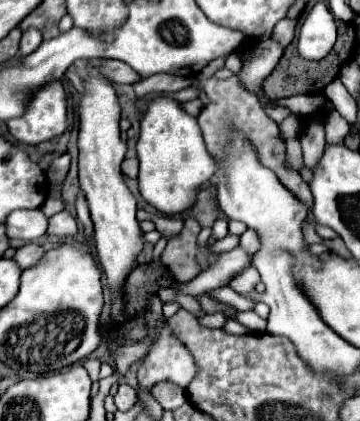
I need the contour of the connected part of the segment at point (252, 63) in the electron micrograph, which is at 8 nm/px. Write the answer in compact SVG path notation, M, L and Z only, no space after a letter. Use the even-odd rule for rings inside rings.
M273 37L257 43L253 47L253 55L243 61L243 69L239 71L239 77L245 83L245 87L255 93L255 89L261 87L263 79L275 69L281 55L283 55L283 47Z

